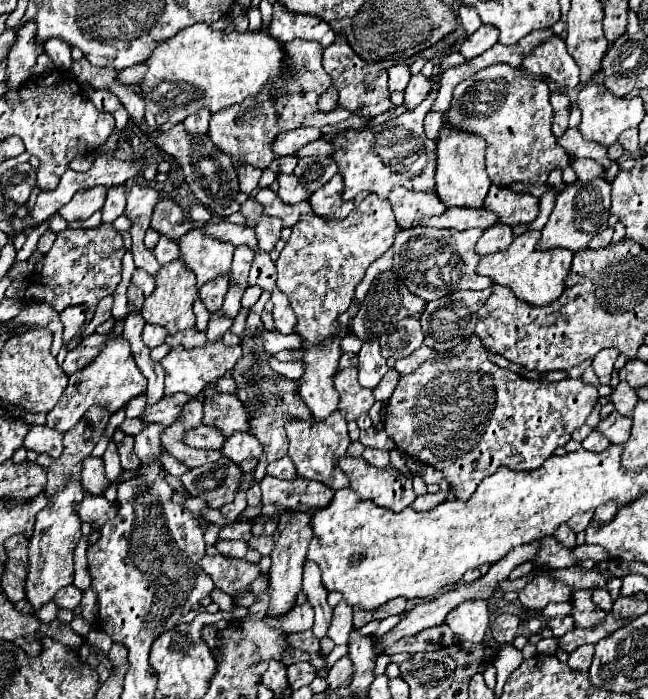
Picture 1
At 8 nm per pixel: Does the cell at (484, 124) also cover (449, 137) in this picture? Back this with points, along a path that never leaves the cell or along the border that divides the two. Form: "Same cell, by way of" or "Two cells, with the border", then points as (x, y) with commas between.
Two cells, with the border (443, 123), (452, 125), (453, 127), (459, 129), (467, 130), (468, 132), (479, 134), (480, 136), (483, 136), (485, 138), (486, 170), (493, 185)

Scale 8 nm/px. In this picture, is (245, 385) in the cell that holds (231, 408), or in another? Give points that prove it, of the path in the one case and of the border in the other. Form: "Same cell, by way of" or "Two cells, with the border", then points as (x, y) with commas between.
Two cells, with the border (236, 396), (236, 398), (240, 400), (240, 402), (244, 405), (245, 411), (248, 412), (248, 431)

